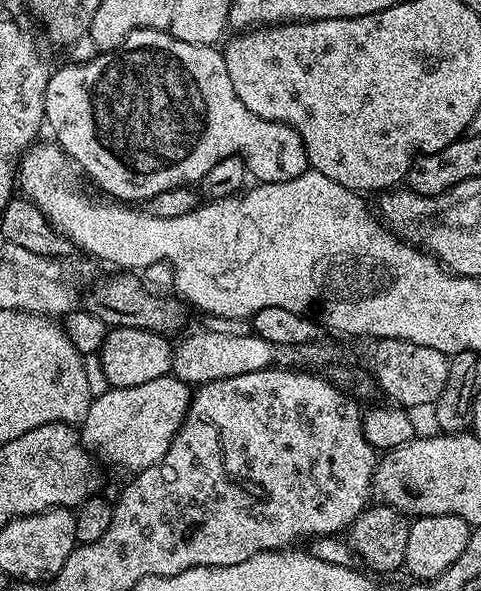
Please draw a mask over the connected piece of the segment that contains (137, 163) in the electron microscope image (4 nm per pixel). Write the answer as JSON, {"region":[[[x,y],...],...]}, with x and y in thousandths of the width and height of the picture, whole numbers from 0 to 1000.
{"region":[[[295,49],[270,56],[262,63],[258,78],[243,80],[237,86],[193,91],[193,100],[183,100],[177,107],[158,107],[152,113],[125,113],[106,122],[100,130],[100,149],[91,166],[91,198],[98,213],[108,213],[114,240],[123,242],[133,261],[141,264],[152,277],[168,276],[187,294],[200,296],[200,310],[208,316],[218,316],[245,340],[274,340],[266,337],[293,337],[306,340],[322,333],[328,327],[345,327],[364,316],[387,316],[414,311],[416,305],[453,279],[453,272],[484,266],[503,266],[507,281],[520,291],[526,305],[543,310],[576,310],[578,306],[603,306],[611,299],[626,296],[630,289],[642,288],[644,277],[640,261],[632,250],[628,232],[593,208],[561,205],[559,201],[538,201],[511,178],[503,178],[503,169],[495,166],[495,157],[486,157],[486,144],[478,144],[478,130],[470,124],[470,103],[464,91],[447,78],[422,80],[420,76],[387,76],[387,69],[370,69],[347,51],[314,52]]]}

